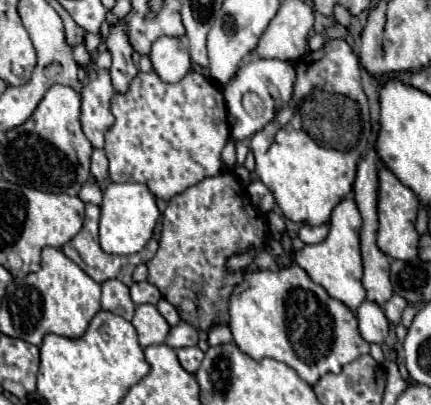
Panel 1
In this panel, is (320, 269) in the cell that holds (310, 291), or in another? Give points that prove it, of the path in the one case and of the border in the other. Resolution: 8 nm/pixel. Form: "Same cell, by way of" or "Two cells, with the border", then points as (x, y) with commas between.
Two cells, with the border (294, 263), (300, 266), (302, 270), (305, 270), (306, 274), (316, 284), (323, 286), (324, 290), (332, 298), (340, 300), (347, 307)

